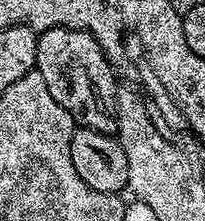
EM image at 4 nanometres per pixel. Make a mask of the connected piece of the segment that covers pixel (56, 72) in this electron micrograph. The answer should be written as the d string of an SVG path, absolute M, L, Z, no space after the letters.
M43 29L38 33L35 66L44 75L52 99L73 115L81 128L111 135L118 132L118 99L114 73L109 59L85 29Z

